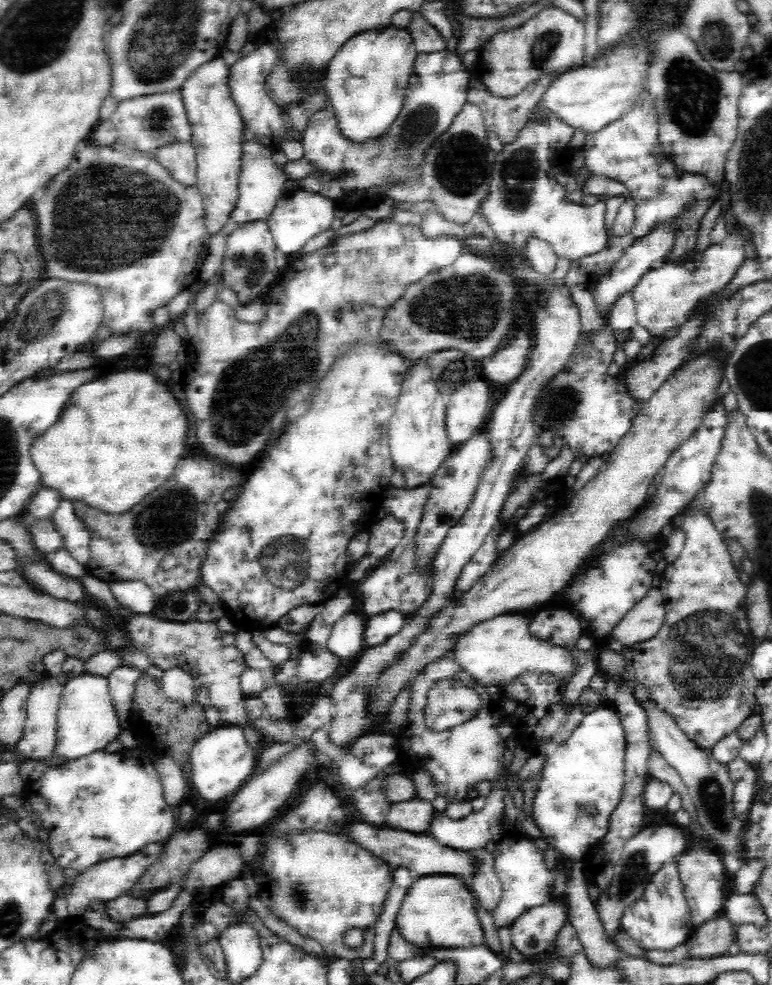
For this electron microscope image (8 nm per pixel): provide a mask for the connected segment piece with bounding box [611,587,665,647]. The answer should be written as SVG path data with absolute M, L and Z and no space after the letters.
M652 587L648 591L648 594L627 612L626 616L619 622L617 628L612 630L611 637L621 642L624 647L631 647L636 643L654 638L660 632L664 619L665 608L661 592L658 587Z

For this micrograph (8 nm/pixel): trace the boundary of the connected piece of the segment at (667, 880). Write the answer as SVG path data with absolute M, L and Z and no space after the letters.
M675 859L660 868L652 876L652 882L646 886L642 897L624 910L621 930L626 931L644 950L670 950L691 936L694 924Z

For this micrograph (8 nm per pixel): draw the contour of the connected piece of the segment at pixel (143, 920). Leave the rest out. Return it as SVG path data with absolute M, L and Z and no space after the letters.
M182 892L173 905L164 912L149 913L136 920L124 923L125 932L121 938L146 939L162 942L180 920L181 912L193 906L195 897Z

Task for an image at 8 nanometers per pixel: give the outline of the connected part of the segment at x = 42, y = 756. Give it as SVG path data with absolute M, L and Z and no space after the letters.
M44 677L38 681L28 696L27 716L21 737L11 746L13 753L23 754L25 758L32 760L48 760L54 757L56 752L57 715L59 712L59 700L63 690L63 679Z

